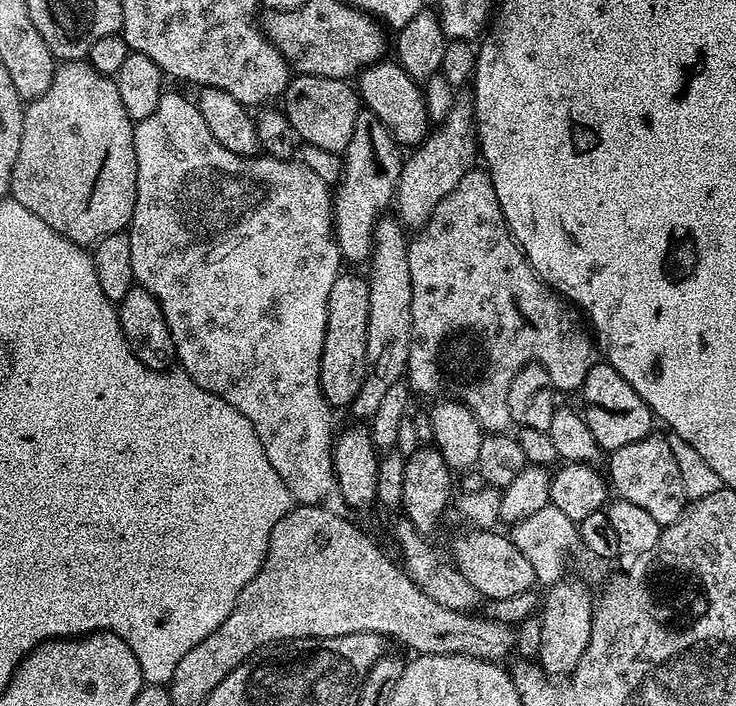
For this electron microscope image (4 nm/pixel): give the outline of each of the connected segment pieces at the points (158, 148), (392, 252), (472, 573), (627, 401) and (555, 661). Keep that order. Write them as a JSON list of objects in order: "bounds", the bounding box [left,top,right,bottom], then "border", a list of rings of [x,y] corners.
[{"bounds":[126,91,346,513],"border":[[[165,91],[160,97],[158,107],[150,118],[135,121],[132,129],[134,134],[134,154],[136,155],[136,205],[132,215],[132,223],[126,229],[130,242],[130,266],[133,281],[144,288],[158,302],[162,314],[166,318],[166,326],[172,335],[172,346],[175,359],[180,360],[179,367],[192,379],[198,382],[210,394],[218,394],[238,414],[246,414],[262,442],[262,450],[266,450],[266,458],[270,458],[270,466],[278,470],[278,478],[286,482],[293,501],[297,505],[309,508],[329,508],[331,512],[343,513],[346,505],[338,488],[338,478],[332,461],[334,447],[334,431],[332,432],[332,415],[334,409],[326,402],[320,385],[320,363],[322,362],[322,346],[326,338],[326,318],[330,289],[342,274],[342,257],[336,241],[336,225],[332,218],[332,198],[330,185],[322,182],[314,170],[310,170],[295,159],[276,160],[271,158],[252,159],[247,156],[230,154],[210,134],[210,126],[206,126],[206,118],[202,118],[199,107],[188,101],[180,92]]]},{"bounds":[350,218,412,418],"border":[[[381,218],[376,224],[372,235],[372,258],[370,267],[366,272],[368,289],[370,290],[370,318],[368,319],[368,367],[364,374],[364,385],[362,390],[354,398],[350,406],[350,412],[356,416],[371,418],[378,406],[382,403],[390,389],[402,380],[408,366],[408,351],[412,341],[412,291],[410,290],[410,258],[408,257],[408,245],[410,243],[409,233],[406,231],[399,219]]]},{"bounds":[451,530,537,602],"border":[[[468,530],[452,546],[451,563],[457,572],[478,590],[480,596],[488,602],[513,597],[523,591],[530,591],[537,583],[534,569],[522,555],[522,550],[514,546],[514,542],[500,530]]]},{"bounds":[578,362,654,450],"border":[[[606,362],[593,363],[586,374],[586,382],[578,390],[584,395],[584,408],[582,415],[584,421],[590,426],[590,434],[595,438],[596,444],[602,450],[611,450],[630,446],[630,442],[638,442],[653,431],[654,417],[648,403]]]},{"bounds":[538,578,594,678],"border":[[[565,578],[551,585],[543,593],[542,607],[538,612],[541,624],[541,648],[538,655],[538,663],[543,668],[549,678],[568,678],[572,671],[578,666],[582,654],[590,640],[590,630],[592,629],[592,610],[594,607],[594,596],[588,593],[588,588],[580,580]]]}]

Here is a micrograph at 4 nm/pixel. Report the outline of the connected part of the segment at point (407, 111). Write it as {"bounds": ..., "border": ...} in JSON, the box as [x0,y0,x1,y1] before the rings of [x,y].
{"bounds":[358,62,430,146],"border":[[[381,62],[364,69],[358,77],[358,95],[363,107],[388,127],[397,144],[419,146],[429,135],[430,121],[426,114],[424,89],[417,80],[410,78],[410,74],[406,74],[406,70],[402,70],[400,64]]]}

